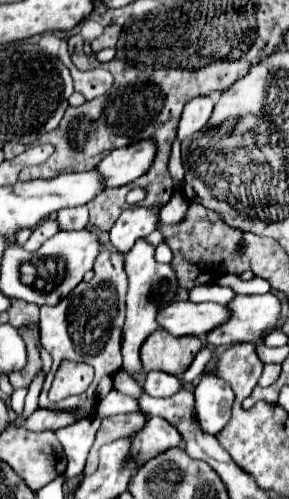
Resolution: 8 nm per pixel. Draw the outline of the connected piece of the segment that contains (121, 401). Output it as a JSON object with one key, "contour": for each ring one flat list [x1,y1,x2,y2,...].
{"contour":[[112,390,96,408,96,414,100,418,114,416,114,414,128,414,128,412,142,412,138,406,138,400,120,394,118,390]]}

